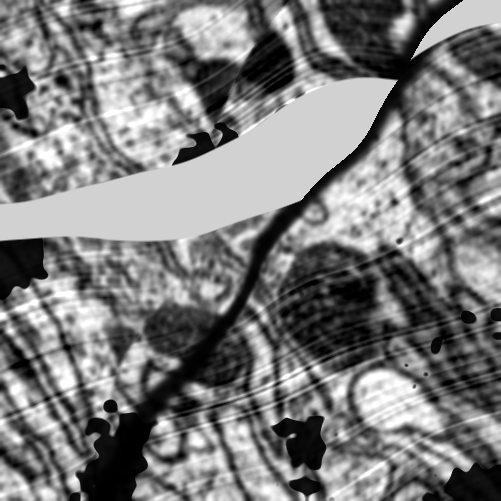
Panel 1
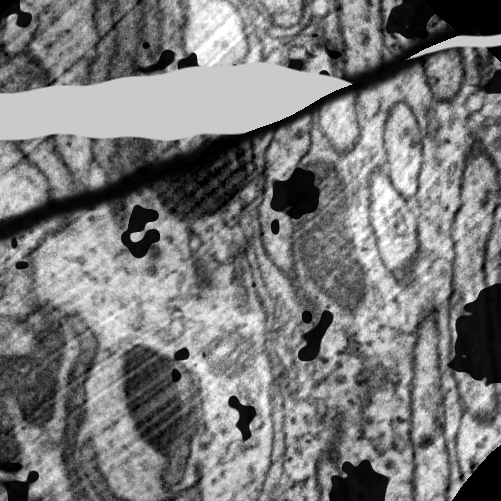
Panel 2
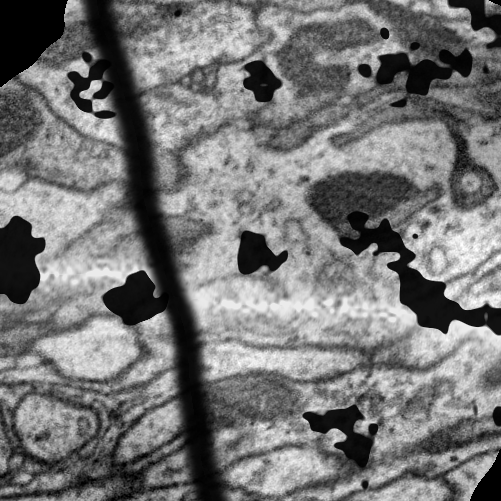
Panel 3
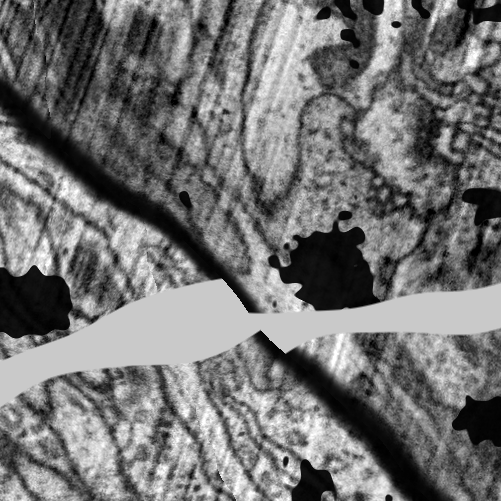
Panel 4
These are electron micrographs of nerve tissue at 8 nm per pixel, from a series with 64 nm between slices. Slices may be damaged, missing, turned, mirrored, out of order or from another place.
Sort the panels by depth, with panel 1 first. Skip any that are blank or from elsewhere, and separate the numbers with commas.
1, 2, 3, 4

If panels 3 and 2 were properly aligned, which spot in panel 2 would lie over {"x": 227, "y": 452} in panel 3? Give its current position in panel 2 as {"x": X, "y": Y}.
{"x": 366, "y": 214}

